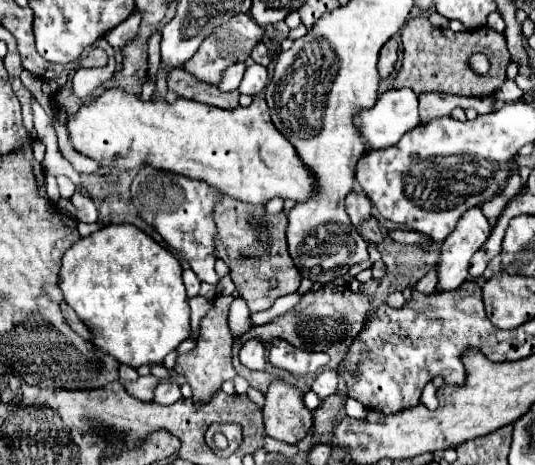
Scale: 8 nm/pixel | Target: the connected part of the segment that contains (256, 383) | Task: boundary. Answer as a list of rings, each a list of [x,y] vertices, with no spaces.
[[[241,346],[233,348],[233,368],[237,370],[239,376],[243,376],[245,380],[249,380],[249,384],[251,384],[255,390],[267,392],[267,386],[269,386],[269,376],[267,376],[267,372],[251,372],[249,368],[241,366],[241,362],[239,362],[239,348],[241,348]]]

